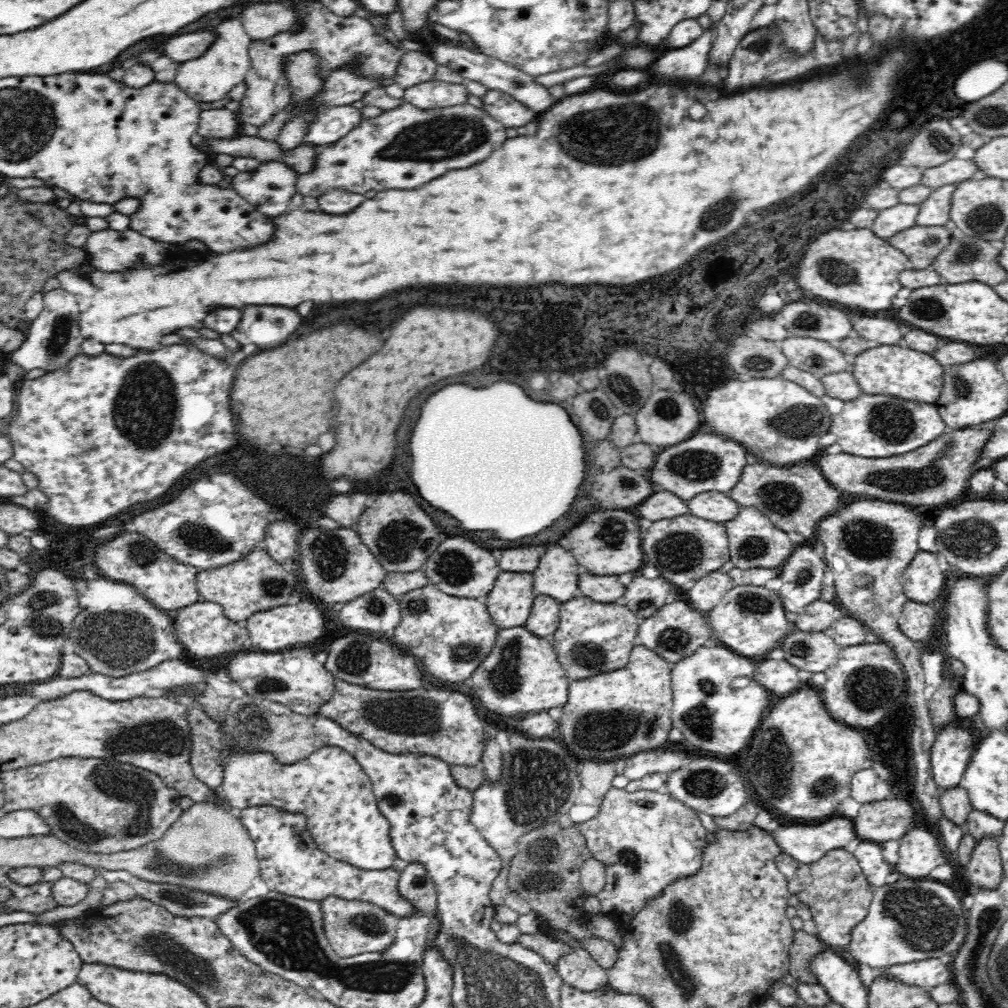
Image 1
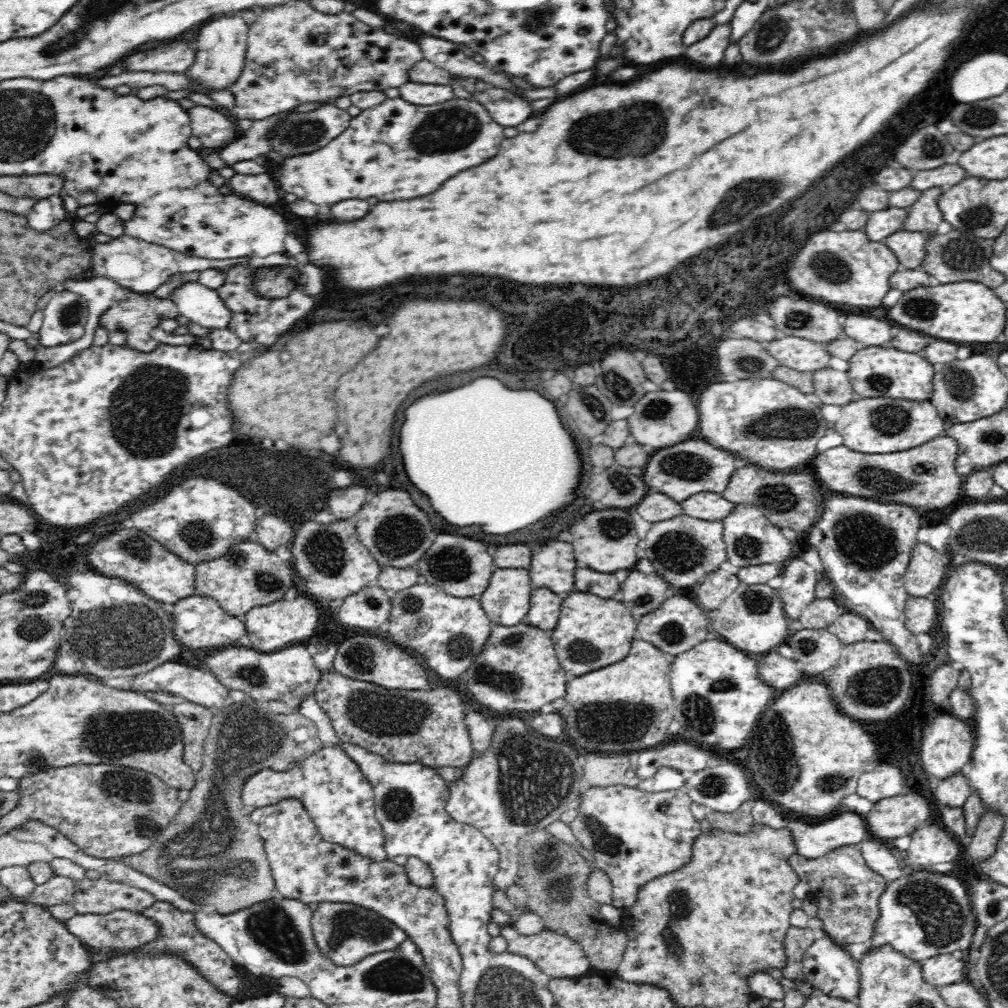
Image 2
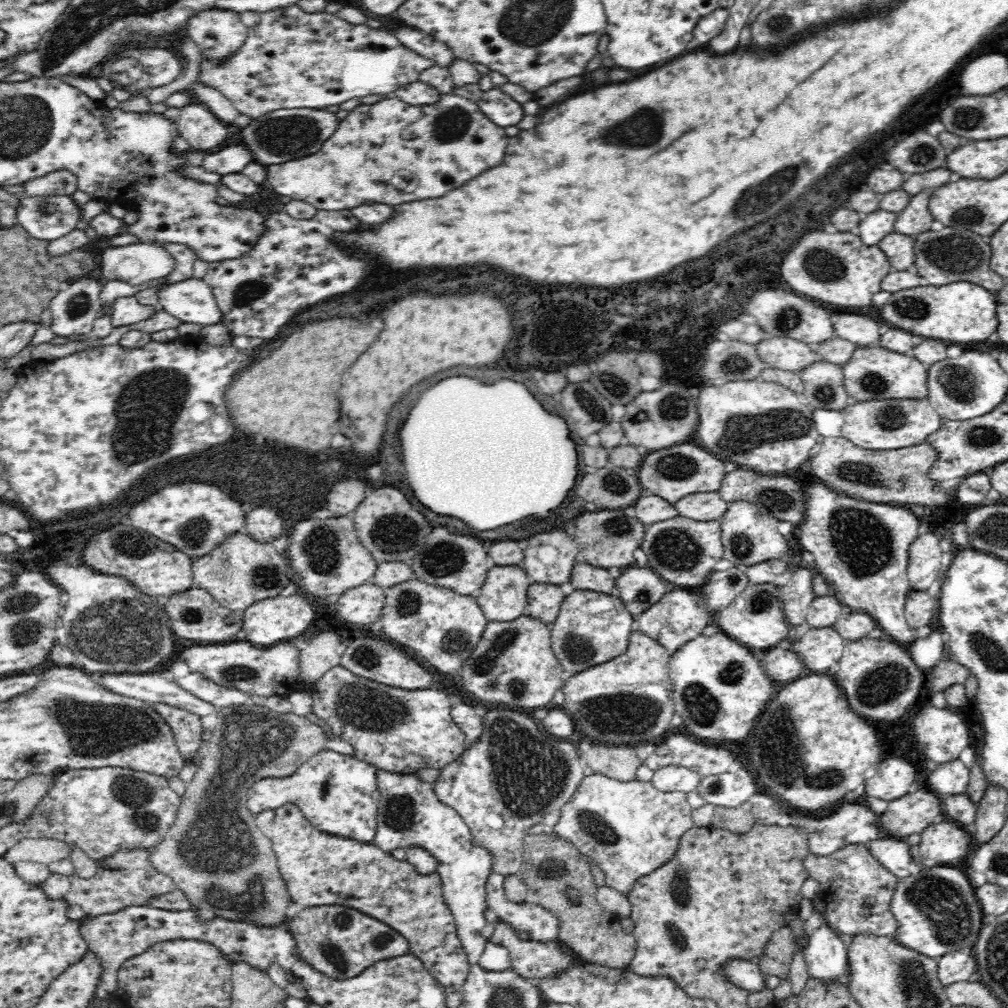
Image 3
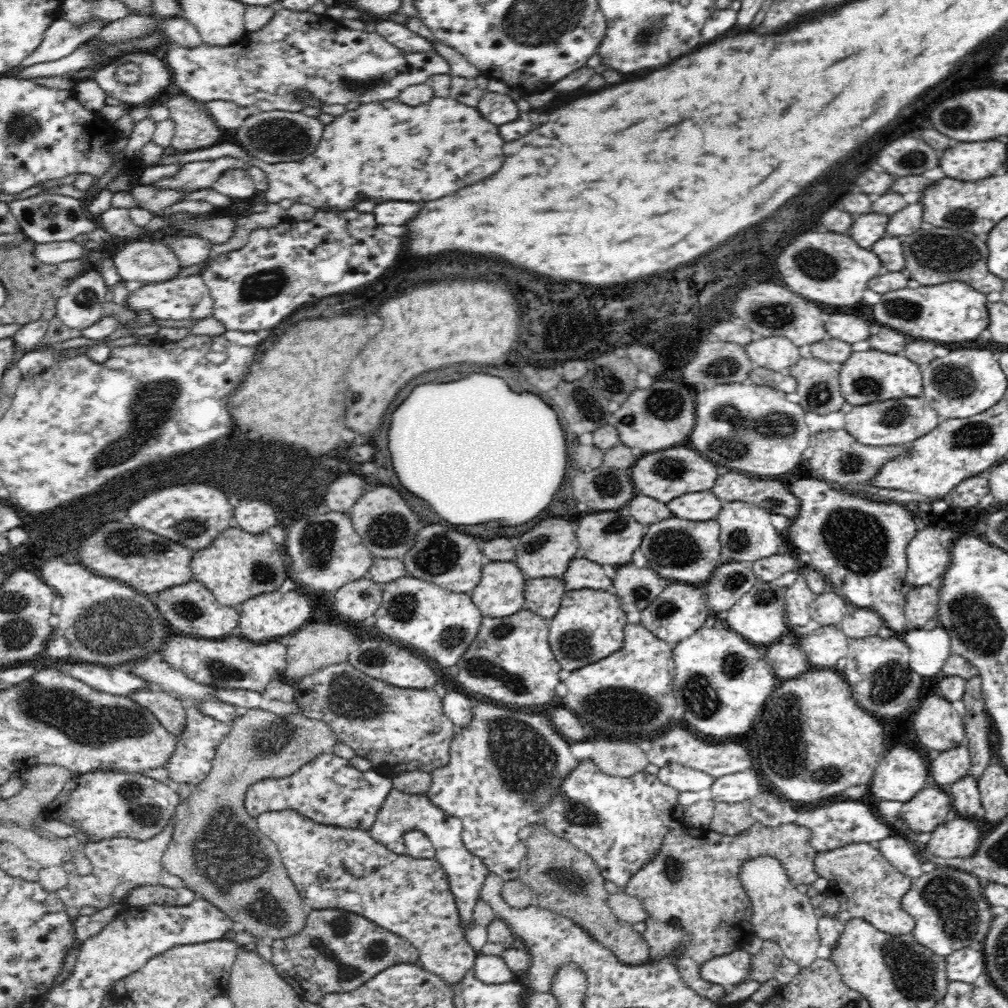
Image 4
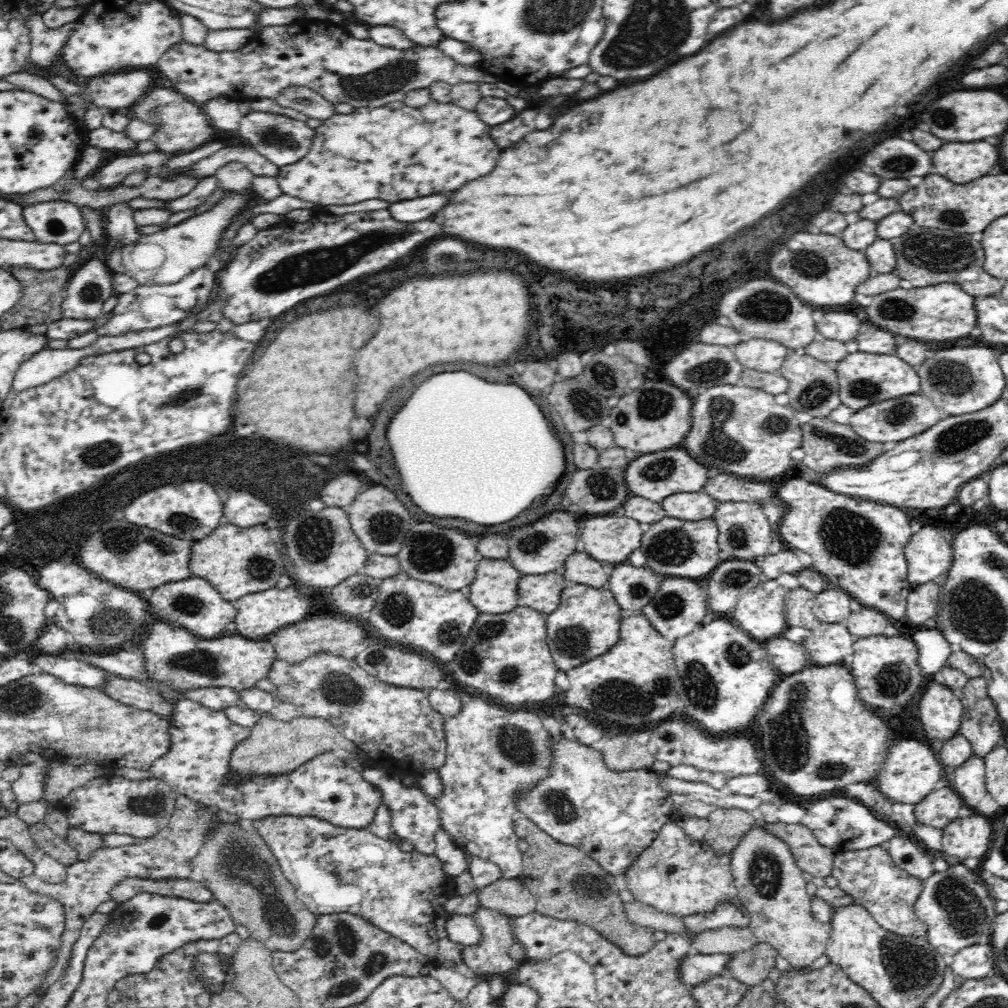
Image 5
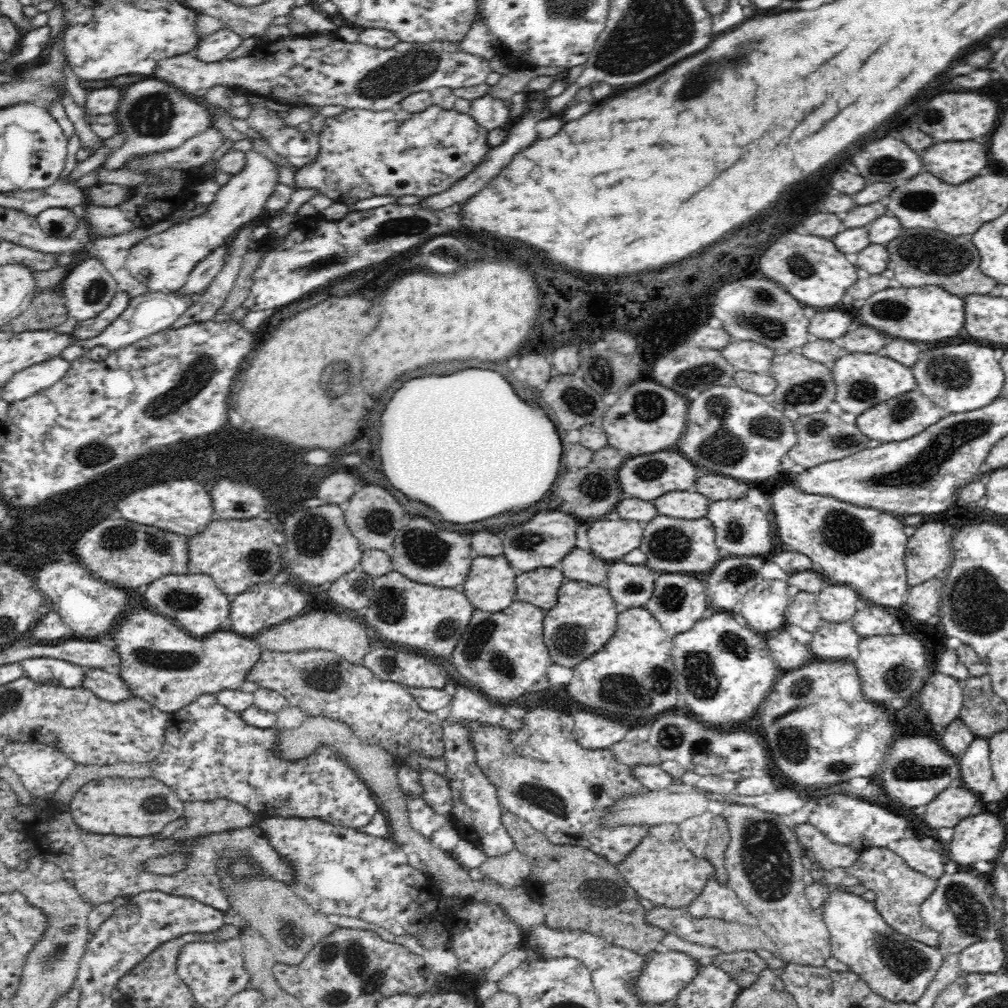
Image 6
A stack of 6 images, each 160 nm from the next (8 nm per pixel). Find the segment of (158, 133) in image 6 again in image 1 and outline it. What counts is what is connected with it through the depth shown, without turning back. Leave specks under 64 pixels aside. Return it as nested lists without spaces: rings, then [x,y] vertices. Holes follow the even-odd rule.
[[[222,107],[201,111],[196,132],[204,139],[232,139],[238,135],[238,126],[232,111]]]

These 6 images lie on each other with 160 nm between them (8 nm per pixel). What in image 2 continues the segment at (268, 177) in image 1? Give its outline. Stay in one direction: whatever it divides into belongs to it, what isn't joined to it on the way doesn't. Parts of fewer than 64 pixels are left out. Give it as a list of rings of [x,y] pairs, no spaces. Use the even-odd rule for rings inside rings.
[[[272,172],[257,175],[235,173],[229,178],[228,185],[231,186],[234,194],[248,198],[250,201],[255,201],[266,207],[279,208],[278,204],[274,204],[274,202],[276,202],[276,200],[281,202],[282,194],[278,194],[276,180],[268,178],[268,174],[272,174]]]

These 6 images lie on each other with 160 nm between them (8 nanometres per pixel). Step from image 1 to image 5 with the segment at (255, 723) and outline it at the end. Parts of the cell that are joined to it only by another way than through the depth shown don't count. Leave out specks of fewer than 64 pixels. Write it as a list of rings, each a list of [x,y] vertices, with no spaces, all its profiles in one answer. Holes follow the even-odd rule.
[[[264,714],[249,733],[250,736],[231,753],[230,766],[237,772],[237,778],[250,774],[286,774],[322,752],[351,746],[340,728],[334,727],[325,718],[299,716],[291,722],[280,722],[272,715]],[[224,821],[216,827],[191,860],[191,866],[198,866],[202,870],[202,881],[214,893],[215,900],[227,908],[233,921],[247,927],[250,936],[260,940],[271,952],[294,952],[302,948],[318,924],[319,915],[310,913],[310,910],[305,909],[299,901],[294,885],[284,876],[268,843],[258,833],[242,830],[238,823]]]

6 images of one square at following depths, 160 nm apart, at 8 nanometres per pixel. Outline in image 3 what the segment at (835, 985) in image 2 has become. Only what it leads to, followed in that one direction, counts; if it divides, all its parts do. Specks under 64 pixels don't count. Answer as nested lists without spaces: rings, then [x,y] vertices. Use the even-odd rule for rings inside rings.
[[[827,923],[811,931],[805,951],[805,962],[810,977],[824,982],[840,981],[847,984],[848,935],[836,933]]]

